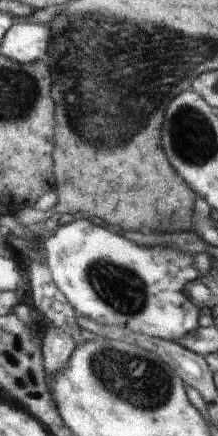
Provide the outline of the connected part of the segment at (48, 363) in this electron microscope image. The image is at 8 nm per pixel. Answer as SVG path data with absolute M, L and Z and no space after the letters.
M45 330L43 340L43 366L47 379L53 378L59 370L65 368L77 344L71 336L61 330Z

